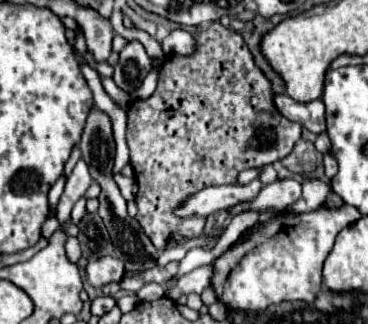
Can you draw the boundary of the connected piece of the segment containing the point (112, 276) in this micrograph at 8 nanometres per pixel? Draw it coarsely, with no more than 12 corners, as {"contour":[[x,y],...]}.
{"contour":[[105,256],[89,262],[85,274],[91,286],[119,282],[121,260]]}

